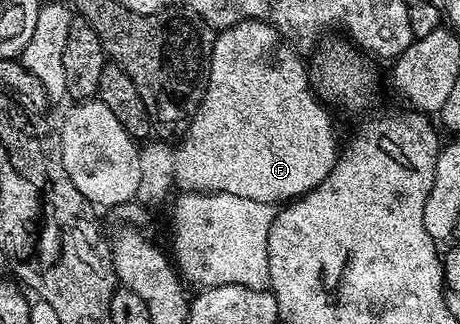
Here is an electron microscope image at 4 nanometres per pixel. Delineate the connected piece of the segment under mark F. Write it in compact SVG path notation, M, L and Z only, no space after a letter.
M239 21L236 25L232 25L230 29L218 32L215 37L215 46L217 45L217 50L214 51L213 57L210 56L208 58L209 63L209 86L207 87L207 91L205 92L205 98L201 101L201 106L197 108L197 112L193 115L193 120L189 122L188 129L185 130L183 136L180 138L181 145L149 145L144 146L141 149L141 178L139 179L139 194L142 198L146 197L150 191L157 192L158 190L163 190L165 188L165 184L172 190L176 187L181 191L188 191L190 193L226 193L227 195L239 195L243 199L255 199L255 203L267 203L268 205L276 206L278 203L288 203L298 197L302 197L304 193L310 193L311 190L314 189L319 183L323 183L323 179L327 179L327 175L332 171L335 167L335 163L337 162L337 158L339 156L339 141L337 145L337 129L333 126L333 117L328 113L330 110L326 108L324 104L319 100L314 86L311 84L311 73L305 70L305 65L300 61L299 58L296 57L295 54L292 53L291 50L288 49L290 46L286 44L283 40L280 33L277 32L276 29L273 28L272 25L266 23L266 21Z

